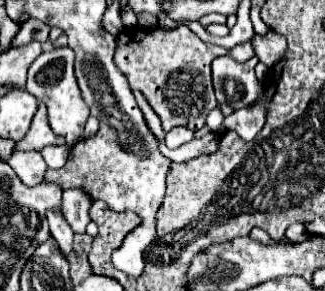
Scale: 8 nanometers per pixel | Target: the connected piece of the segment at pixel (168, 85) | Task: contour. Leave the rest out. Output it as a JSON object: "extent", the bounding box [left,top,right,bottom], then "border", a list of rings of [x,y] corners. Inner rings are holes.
{"extent":[115,26,227,132],"border":[[[133,26],[121,30],[115,42],[117,68],[123,72],[131,88],[139,88],[145,94],[165,132],[175,126],[199,130],[205,124],[207,114],[217,106],[211,84],[211,62],[215,60],[215,56],[227,54],[225,48],[203,42],[187,26],[179,26],[173,30],[145,30]]]}

